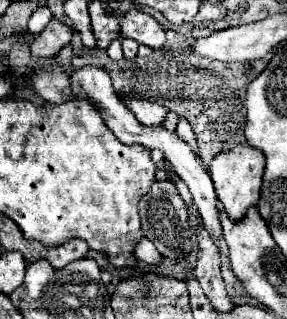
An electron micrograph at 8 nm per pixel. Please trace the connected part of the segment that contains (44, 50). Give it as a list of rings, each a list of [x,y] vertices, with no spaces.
[[[52,19],[36,37],[36,41],[32,43],[32,55],[36,59],[44,59],[44,57],[52,57],[56,55],[66,43],[72,41],[72,29],[64,23],[60,23],[58,19]]]

